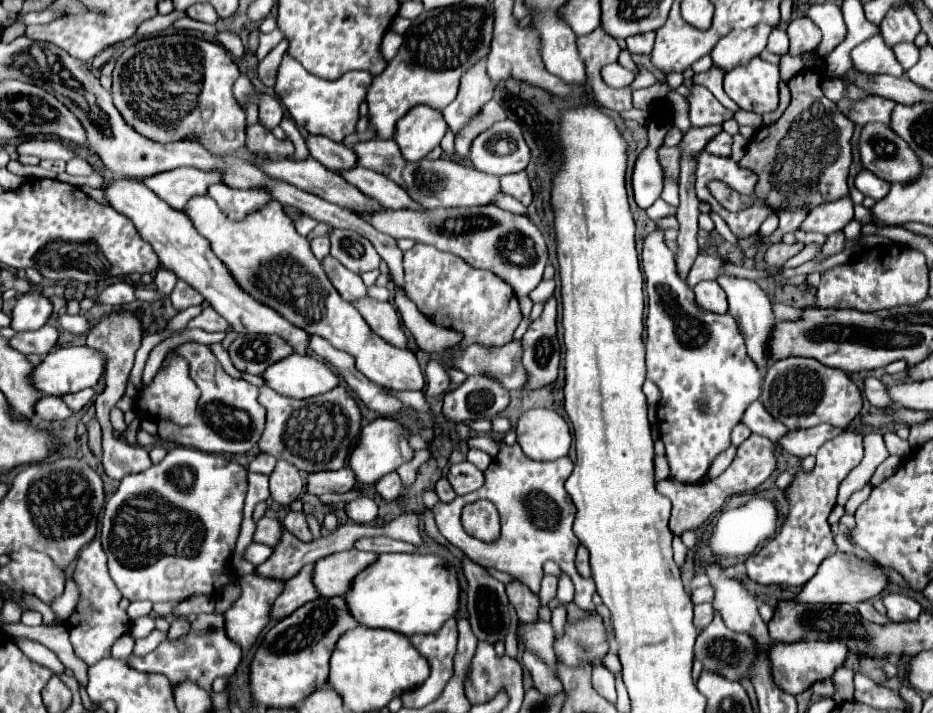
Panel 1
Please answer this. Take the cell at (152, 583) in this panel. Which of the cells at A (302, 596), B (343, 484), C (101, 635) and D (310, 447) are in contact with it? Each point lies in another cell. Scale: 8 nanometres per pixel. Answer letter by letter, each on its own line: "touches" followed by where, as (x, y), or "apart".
A: apart
B: apart
C: touches (107, 567)
D: apart

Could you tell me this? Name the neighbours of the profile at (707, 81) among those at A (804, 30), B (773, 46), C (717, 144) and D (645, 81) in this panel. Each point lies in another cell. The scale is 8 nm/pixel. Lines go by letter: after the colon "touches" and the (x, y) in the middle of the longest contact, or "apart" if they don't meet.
A: apart
B: apart
C: apart
D: apart

